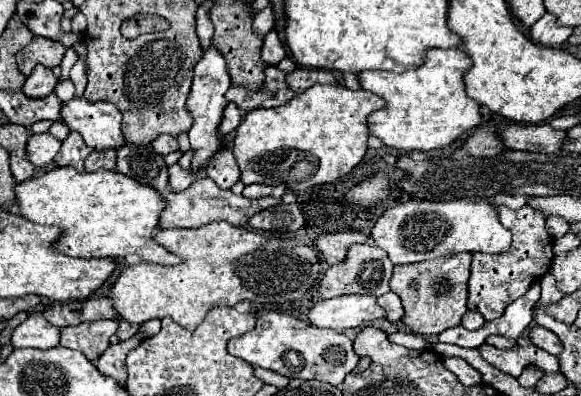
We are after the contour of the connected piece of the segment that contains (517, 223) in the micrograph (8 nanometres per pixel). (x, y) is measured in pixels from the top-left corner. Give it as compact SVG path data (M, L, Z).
M504 205L498 207L498 215L504 227L508 227L514 235L512 247L500 255L486 255L474 253L472 255L472 275L470 275L470 295L468 295L468 309L478 311L484 315L486 321L502 317L504 309L524 295L534 281L538 281L552 265L552 237L546 231L546 217L542 211L532 207L520 207L512 211Z

